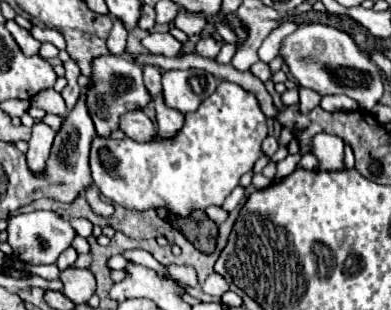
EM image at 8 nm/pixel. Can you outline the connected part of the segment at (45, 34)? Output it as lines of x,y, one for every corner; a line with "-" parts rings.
33,26
31,34
33,34
33,38
39,40
39,42
51,42
51,44
55,44
59,50
65,50
65,38
63,38
63,34
61,34
59,30
55,30
55,28
39,28
39,26

